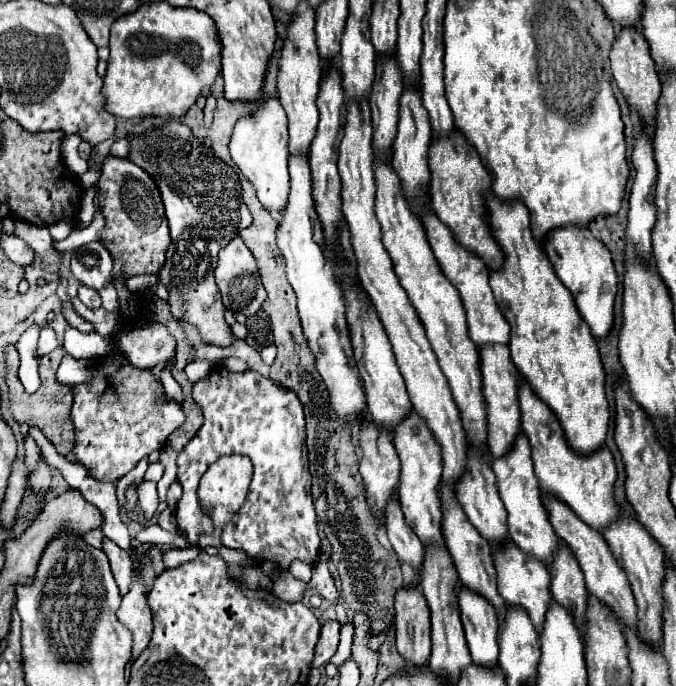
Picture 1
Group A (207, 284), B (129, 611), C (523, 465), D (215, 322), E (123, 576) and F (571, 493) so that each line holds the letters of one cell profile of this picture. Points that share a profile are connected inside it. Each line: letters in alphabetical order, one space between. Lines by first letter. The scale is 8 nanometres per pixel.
A D
B
C
E
F

